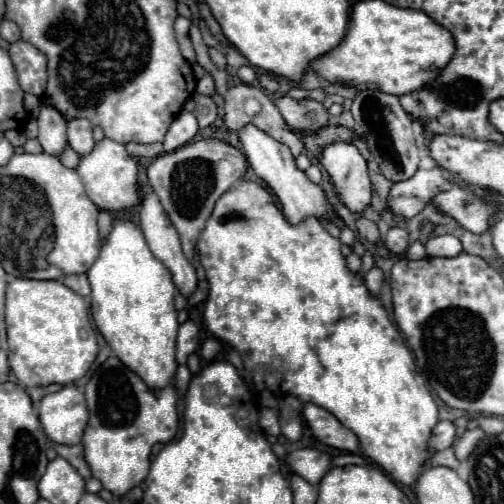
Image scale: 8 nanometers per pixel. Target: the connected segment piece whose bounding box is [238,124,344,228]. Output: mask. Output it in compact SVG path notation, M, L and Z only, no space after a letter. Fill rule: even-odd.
M246 124L240 132L240 144L242 144L242 150L248 158L248 164L254 168L254 172L274 190L274 194L278 196L280 204L282 204L282 212L284 216L296 224L296 222L302 222L304 218L308 216L318 216L318 218L330 218L334 220L340 228L344 228L344 222L336 220L334 216L330 216L330 204L328 204L328 198L322 190L322 186L318 184L312 184L306 176L306 172L298 170L296 166L296 160L290 152L290 148L278 140L274 140L270 134L266 134L264 130L256 128L254 124Z

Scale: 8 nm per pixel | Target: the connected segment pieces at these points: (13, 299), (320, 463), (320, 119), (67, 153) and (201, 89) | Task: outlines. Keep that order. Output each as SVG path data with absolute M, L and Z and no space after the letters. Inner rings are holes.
M12 278L6 290L8 362L26 388L70 384L80 380L98 356L96 334L88 320L88 304L60 280Z
M302 448L294 450L286 456L286 464L292 472L300 474L310 484L318 484L320 478L332 468L332 456L318 452L314 448Z
M280 96L274 104L280 110L286 124L292 130L298 130L302 134L314 134L320 128L326 128L330 124L330 116L324 104L312 98L292 100L288 96Z
M66 146L64 152L60 154L60 160L62 160L64 166L68 166L68 168L76 168L78 162L80 162L80 154L76 154L70 146Z
M204 76L204 78L200 78L198 80L198 84L196 84L196 94L204 94L204 96L214 96L216 92L214 92L214 80L212 80L212 76Z

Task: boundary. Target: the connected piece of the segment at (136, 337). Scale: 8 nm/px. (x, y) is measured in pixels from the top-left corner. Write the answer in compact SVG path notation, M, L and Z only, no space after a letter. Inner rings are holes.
M114 218L112 220L112 230L106 236L98 260L92 264L88 270L88 282L92 288L92 316L94 322L100 330L100 334L106 338L110 348L116 352L116 356L130 368L148 382L152 388L164 388L174 380L176 374L176 332L178 332L178 318L176 318L176 308L174 308L174 294L176 286L172 282L172 276L168 268L154 258L150 252L144 234L140 226L136 226L132 220L126 218Z

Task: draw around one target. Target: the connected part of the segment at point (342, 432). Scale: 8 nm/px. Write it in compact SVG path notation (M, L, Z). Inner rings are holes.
M304 404L304 418L308 426L312 428L312 434L322 440L324 444L346 450L346 452L358 452L358 438L352 430L342 426L334 414L328 410L316 406L316 404Z

